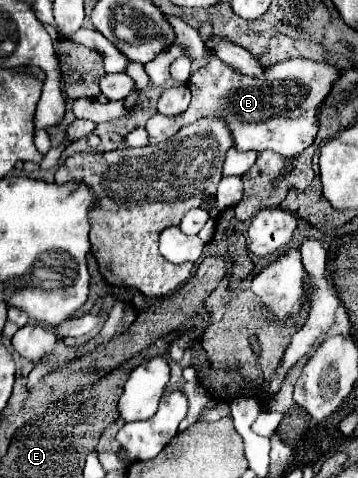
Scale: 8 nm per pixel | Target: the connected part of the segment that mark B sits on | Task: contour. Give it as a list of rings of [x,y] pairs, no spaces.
[[[211,56],[209,64],[193,72],[187,82],[187,88],[191,90],[189,108],[179,116],[155,114],[147,120],[145,128],[151,144],[159,144],[177,134],[179,128],[207,114],[219,114],[229,124],[237,150],[273,150],[293,158],[313,144],[319,132],[319,106],[337,78],[337,66],[329,62],[313,62],[309,58],[287,58],[273,66],[265,66],[261,78],[251,78]]]

